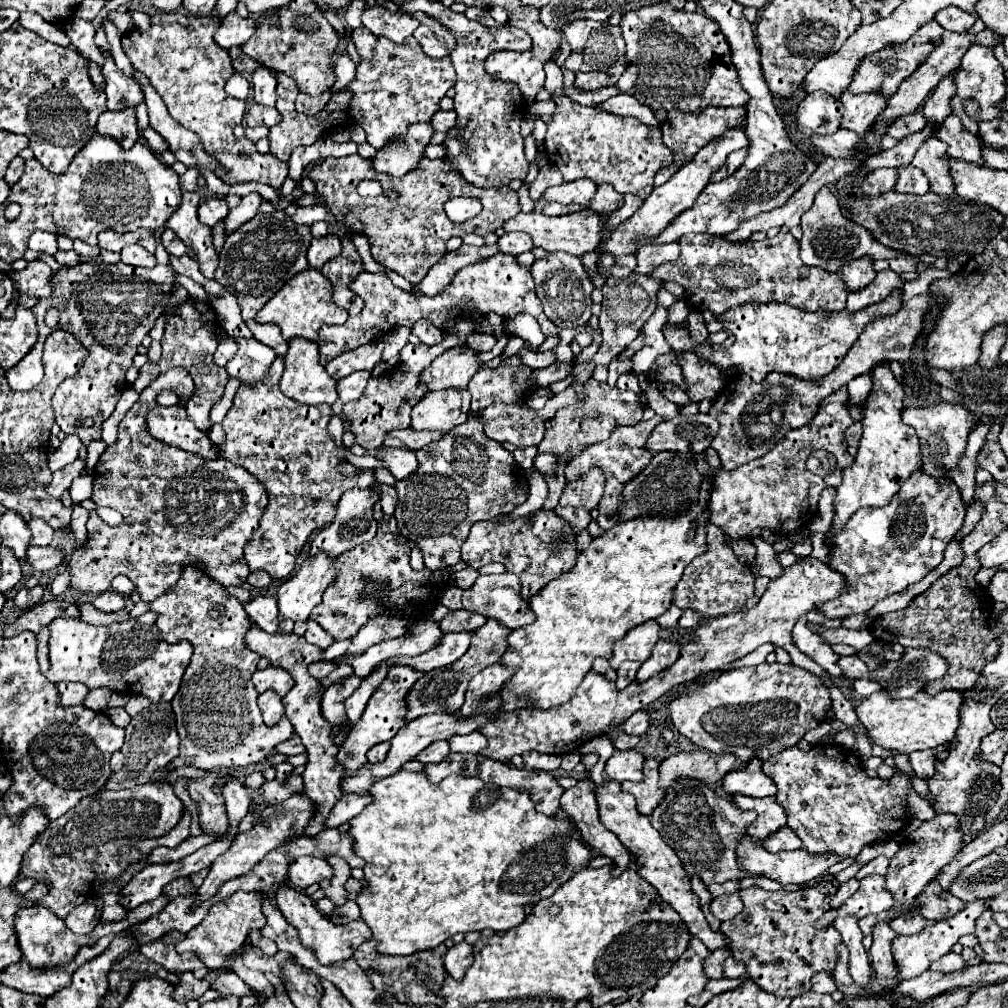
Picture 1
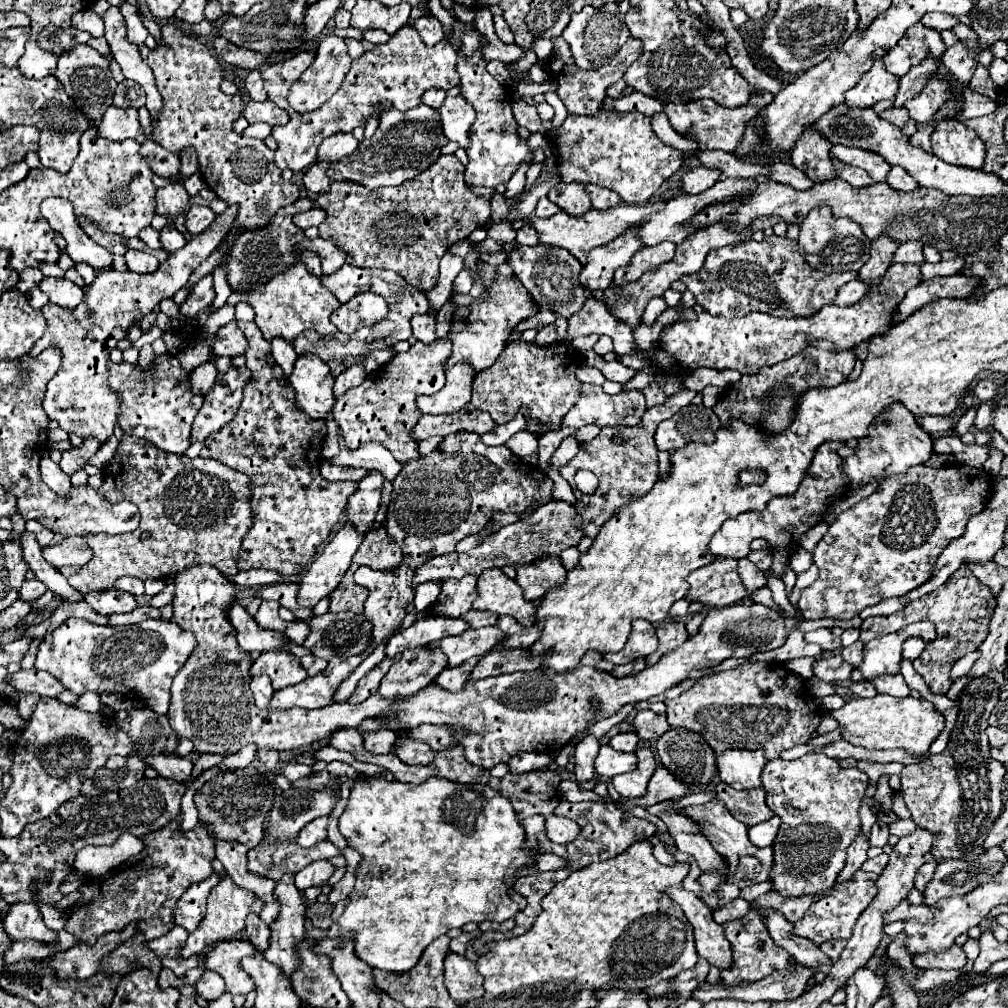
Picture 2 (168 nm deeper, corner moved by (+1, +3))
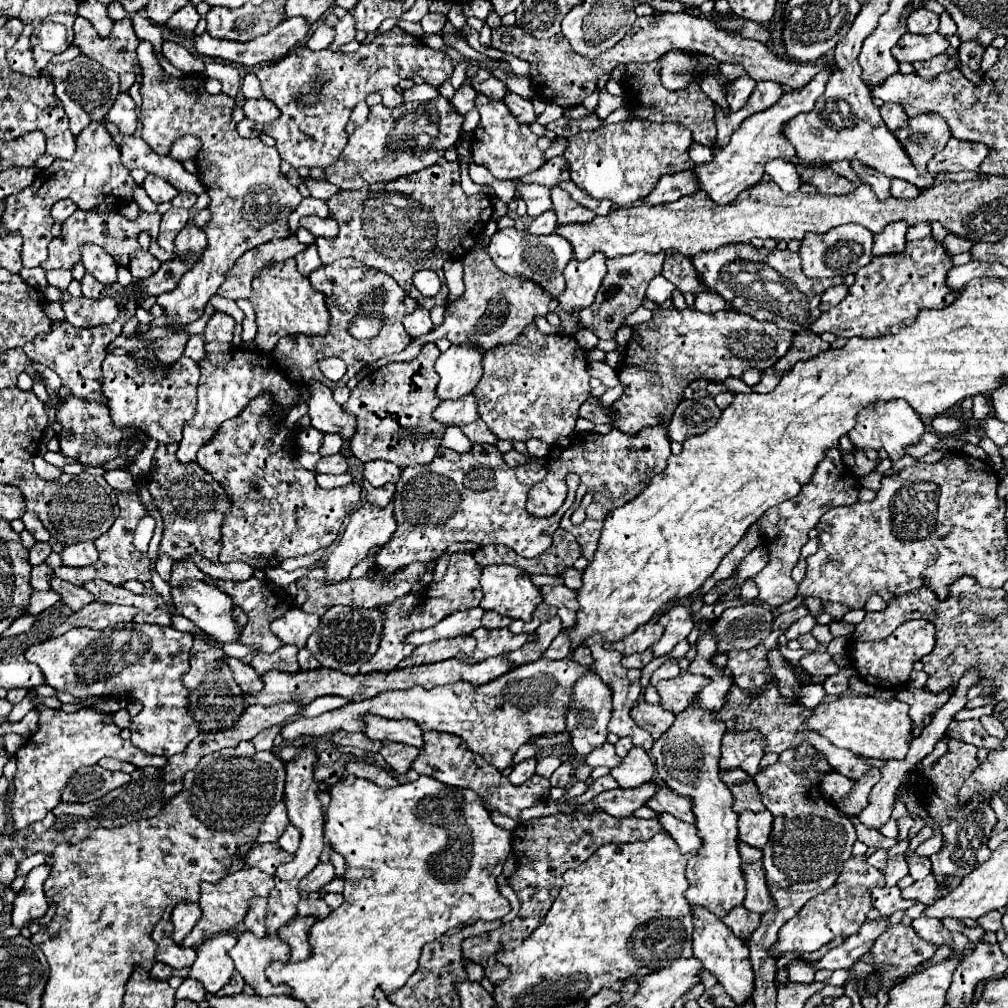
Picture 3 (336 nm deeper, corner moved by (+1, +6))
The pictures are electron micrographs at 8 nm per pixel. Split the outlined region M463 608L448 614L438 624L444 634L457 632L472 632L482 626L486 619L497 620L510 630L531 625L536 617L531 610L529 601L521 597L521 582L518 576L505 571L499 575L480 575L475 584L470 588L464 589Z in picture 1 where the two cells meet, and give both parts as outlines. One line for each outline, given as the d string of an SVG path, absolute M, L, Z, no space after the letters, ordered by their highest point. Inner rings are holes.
M505 571L499 575L480 575L475 584L470 588L464 589L463 609L469 610L475 614L481 614L486 619L497 620L510 630L522 628L522 626L531 625L536 617L531 610L529 601L521 597L521 582L518 576Z
M455 610L448 614L438 624L444 634L457 632L472 632L486 622L486 617L469 610Z

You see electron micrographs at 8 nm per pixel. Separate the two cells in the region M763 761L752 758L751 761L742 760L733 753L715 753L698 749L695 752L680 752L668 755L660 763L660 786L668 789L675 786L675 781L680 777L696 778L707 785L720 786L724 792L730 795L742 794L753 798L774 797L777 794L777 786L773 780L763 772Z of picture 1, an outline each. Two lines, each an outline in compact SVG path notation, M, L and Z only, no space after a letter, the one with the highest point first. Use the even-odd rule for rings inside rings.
M698 749L695 752L680 752L668 755L660 763L660 786L668 789L675 786L680 777L696 778L701 783L717 786L729 772L746 768L749 761L733 753L715 753Z
M752 758L746 768L729 772L723 777L720 786L730 795L742 794L753 798L774 797L777 786L763 772L763 761Z

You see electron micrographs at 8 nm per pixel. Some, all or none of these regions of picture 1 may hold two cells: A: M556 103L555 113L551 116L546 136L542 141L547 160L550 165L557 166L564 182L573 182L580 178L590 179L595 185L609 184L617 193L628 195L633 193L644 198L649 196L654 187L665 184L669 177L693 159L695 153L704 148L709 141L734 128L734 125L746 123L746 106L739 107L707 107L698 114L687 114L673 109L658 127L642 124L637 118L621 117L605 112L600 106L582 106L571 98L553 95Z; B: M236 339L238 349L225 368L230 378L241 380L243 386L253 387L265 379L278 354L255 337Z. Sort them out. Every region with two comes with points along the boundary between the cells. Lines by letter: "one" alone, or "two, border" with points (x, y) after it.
A: two, border (659, 126), (661, 139), (672, 152), (672, 160), (653, 176), (654, 186)
B: one

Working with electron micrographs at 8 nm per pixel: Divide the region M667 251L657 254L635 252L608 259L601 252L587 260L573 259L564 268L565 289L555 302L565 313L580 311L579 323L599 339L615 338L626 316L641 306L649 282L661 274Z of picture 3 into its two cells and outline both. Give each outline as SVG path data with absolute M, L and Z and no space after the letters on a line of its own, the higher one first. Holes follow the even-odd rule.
M598 251L587 260L568 262L564 268L565 289L557 298L556 306L565 313L591 306L607 274L607 260L608 257Z
M638 251L635 254L616 256L607 260L607 274L595 294L594 302L580 311L579 323L583 328L593 332L599 339L615 338L615 333L622 327L626 316L641 306L649 282L661 274L667 253L660 251L657 254L649 254Z

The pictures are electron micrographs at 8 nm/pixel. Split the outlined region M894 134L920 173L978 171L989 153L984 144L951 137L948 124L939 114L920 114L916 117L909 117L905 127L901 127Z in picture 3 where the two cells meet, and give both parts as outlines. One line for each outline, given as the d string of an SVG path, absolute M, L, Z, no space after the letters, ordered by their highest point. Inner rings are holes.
M939 114L909 117L905 127L894 134L920 173L927 171L929 160L947 146L951 137L948 124Z
M950 137L947 146L929 160L927 171L932 173L978 171L988 153L988 148L984 144Z

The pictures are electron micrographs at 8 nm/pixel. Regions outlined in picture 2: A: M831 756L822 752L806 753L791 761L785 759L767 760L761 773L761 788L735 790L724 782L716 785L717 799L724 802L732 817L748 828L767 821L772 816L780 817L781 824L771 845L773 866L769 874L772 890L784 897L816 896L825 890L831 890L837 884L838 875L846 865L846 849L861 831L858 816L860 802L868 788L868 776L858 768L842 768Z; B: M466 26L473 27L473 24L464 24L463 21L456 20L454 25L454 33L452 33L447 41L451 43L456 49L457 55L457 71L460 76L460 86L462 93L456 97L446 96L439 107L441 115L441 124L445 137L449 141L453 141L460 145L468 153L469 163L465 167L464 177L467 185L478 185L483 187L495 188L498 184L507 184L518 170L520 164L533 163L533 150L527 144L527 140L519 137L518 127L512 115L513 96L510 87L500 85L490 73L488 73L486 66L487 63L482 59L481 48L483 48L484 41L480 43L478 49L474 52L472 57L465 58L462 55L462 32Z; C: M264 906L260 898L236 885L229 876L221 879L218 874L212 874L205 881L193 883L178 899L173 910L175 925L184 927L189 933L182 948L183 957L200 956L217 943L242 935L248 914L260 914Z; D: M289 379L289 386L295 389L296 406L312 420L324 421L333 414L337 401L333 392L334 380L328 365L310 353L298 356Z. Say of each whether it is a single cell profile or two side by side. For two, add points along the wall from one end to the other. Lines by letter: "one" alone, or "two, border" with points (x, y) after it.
A: two, border (760, 788), (765, 793), (765, 804), (775, 815)
B: two, border (461, 93), (475, 110), (475, 118), (468, 133), (469, 143), (464, 149)
C: two, border (221, 879), (207, 894), (206, 911), (195, 928), (189, 933)
D: one

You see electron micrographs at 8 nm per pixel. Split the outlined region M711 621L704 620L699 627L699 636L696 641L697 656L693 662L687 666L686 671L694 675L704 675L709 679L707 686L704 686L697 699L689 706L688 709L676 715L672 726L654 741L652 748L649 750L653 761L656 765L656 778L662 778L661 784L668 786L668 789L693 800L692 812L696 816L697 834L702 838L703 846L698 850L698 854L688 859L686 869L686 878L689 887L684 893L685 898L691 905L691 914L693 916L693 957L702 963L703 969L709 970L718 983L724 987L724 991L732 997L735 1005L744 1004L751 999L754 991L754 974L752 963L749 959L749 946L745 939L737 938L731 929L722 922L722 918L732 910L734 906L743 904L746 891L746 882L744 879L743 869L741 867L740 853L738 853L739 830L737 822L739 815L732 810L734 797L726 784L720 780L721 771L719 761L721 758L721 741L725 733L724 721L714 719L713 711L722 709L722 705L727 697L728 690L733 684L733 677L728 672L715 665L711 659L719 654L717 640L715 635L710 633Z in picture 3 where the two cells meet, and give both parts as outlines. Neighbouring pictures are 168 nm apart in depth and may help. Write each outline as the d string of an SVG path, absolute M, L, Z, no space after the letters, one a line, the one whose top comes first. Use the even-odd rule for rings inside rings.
M708 620L700 625L700 635L696 641L698 654L686 669L694 675L704 675L709 683L700 690L692 706L677 714L672 726L654 741L649 755L655 761L656 778L662 778L661 784L693 800L692 812L696 816L694 826L702 838L703 846L698 854L688 859L686 878L689 887L684 896L690 905L704 907L722 919L734 906L743 904L747 891L737 847L739 815L732 810L734 797L730 789L720 780L719 761L725 724L713 717L713 711L722 709L727 692L733 684L733 677L711 661L719 654L719 649L715 635L710 633L710 625L711 621Z
M691 905L693 916L693 957L702 963L703 969L709 970L724 991L732 997L735 1005L744 1004L751 999L754 991L754 974L749 959L749 946L745 939L737 938L731 929L704 907Z

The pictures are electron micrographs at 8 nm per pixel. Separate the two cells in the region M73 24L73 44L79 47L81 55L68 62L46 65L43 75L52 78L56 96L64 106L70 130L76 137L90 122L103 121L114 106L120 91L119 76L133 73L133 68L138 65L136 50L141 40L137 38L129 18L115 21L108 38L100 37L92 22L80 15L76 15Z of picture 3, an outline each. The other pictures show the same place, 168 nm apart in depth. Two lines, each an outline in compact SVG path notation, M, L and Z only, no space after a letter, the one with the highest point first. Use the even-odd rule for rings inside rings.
M76 15L73 24L73 44L79 47L81 54L101 62L105 69L116 72L118 77L133 73L133 68L138 65L136 50L141 40L137 38L129 18L115 21L108 38L100 37L92 22L80 15Z
M81 54L68 62L49 64L43 68L43 75L52 78L55 93L69 118L69 127L76 137L90 122L103 121L114 106L120 91L120 78L116 72L105 69L101 62L93 61Z

